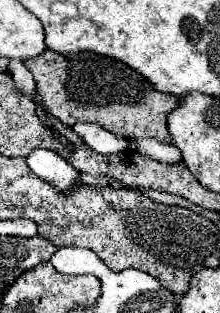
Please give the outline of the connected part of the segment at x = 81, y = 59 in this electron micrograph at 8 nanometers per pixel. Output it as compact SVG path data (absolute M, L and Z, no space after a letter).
M44 50L24 64L38 84L44 110L62 124L74 126L78 122L94 122L126 140L156 138L158 142L170 142L166 116L180 106L180 98L156 92L144 76L136 74L124 62L94 52L80 52L64 58L52 50Z

